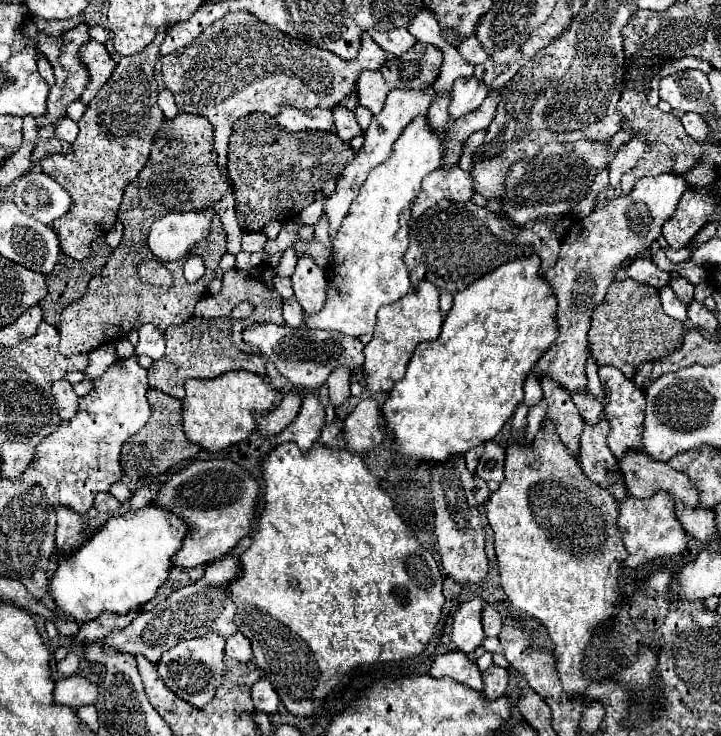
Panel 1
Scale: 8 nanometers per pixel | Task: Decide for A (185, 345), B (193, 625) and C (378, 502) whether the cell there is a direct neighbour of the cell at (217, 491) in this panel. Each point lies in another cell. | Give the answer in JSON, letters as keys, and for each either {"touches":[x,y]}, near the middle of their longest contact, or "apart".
{"A":"apart","B":{"touches":[217,559]},"C":{"touches":[255,524]}}

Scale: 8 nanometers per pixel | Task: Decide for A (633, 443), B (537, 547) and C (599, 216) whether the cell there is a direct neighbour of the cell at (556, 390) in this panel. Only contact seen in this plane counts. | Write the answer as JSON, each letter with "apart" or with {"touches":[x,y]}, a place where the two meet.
{"A":"apart","B":{"touches":[561,439]},"C":{"touches":[557,382]}}

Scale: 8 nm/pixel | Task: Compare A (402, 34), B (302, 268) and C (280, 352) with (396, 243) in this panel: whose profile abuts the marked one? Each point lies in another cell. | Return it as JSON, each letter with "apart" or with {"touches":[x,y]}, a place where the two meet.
{"A":"apart","B":{"touches":[325,293]},"C":{"touches":[332,330]}}

